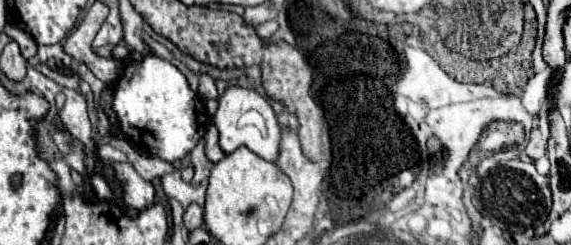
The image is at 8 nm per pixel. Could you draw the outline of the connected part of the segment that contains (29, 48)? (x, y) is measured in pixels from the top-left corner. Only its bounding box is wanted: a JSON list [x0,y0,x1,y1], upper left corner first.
[19,33,37,59]

